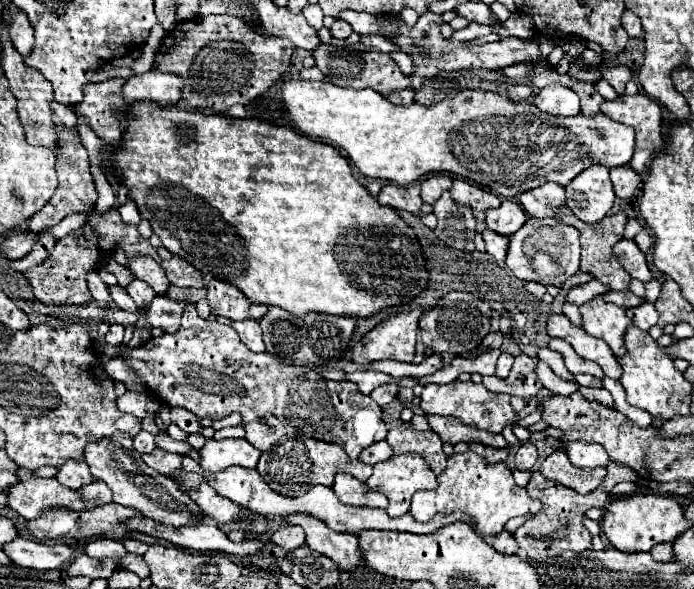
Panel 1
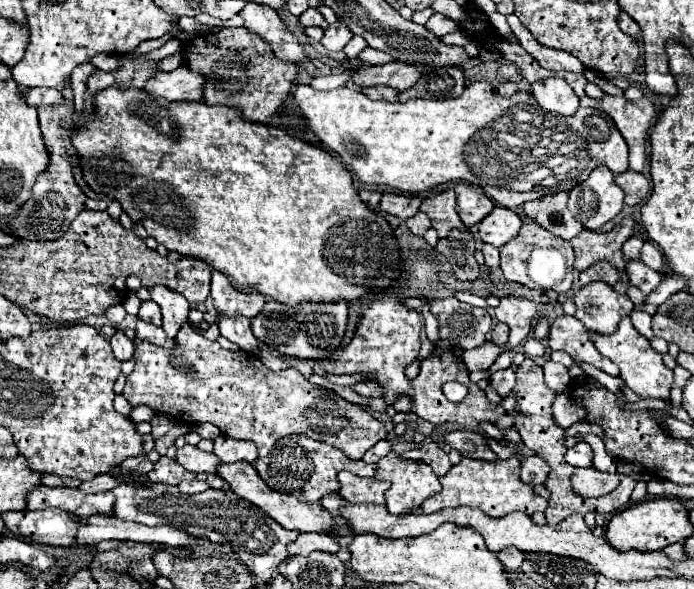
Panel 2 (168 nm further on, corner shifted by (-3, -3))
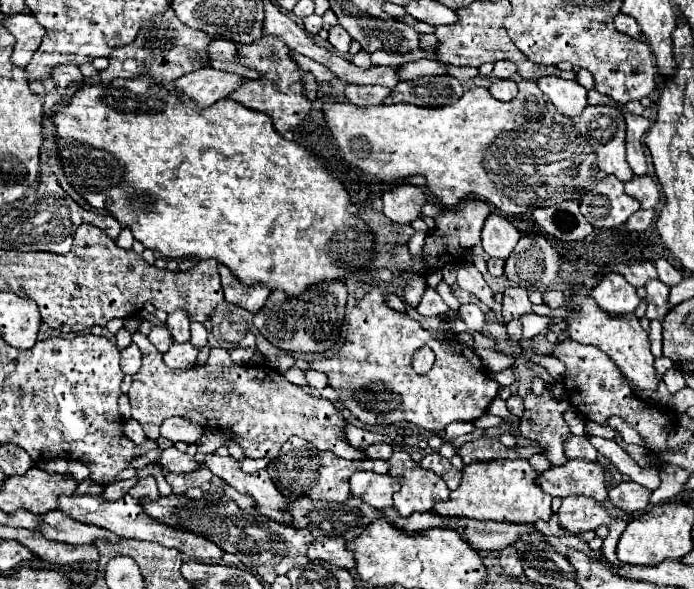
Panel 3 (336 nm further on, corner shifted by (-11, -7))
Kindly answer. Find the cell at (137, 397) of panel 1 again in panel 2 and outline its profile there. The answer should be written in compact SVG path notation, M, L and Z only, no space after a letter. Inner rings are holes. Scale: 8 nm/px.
M137 405L137 407L131 407L131 413L129 417L135 421L135 423L141 423L141 421L151 421L155 415L155 411L151 411L151 407L147 405Z

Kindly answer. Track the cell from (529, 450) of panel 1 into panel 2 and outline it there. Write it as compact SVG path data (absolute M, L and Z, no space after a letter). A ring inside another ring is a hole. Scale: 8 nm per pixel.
M527 455L521 459L521 481L535 485L547 479L549 465L539 455Z

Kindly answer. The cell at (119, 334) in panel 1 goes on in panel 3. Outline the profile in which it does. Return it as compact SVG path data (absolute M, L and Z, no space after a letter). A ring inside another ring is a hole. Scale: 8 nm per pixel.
M133 343L121 351L121 371L127 375L135 375L139 371L139 347Z

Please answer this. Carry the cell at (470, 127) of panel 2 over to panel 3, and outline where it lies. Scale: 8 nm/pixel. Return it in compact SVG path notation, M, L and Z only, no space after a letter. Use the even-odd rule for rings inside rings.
M519 81L519 93L513 101L495 101L491 99L491 93L485 89L485 87L475 87L475 89L469 89L465 91L465 95L451 103L451 105L445 105L445 107L411 107L411 105L405 105L405 103L399 103L399 105L375 105L375 107L357 107L357 105L351 105L351 103L323 103L323 113L325 113L325 119L327 119L327 125L345 157L345 161L349 161L351 165L359 167L361 171L373 175L375 179L407 179L407 177L415 177L415 175L421 175L425 177L425 187L443 203L443 207L451 209L455 207L461 199L467 199L469 195L477 195L477 197L483 197L483 201L487 201L489 205L495 205L499 211L505 211L509 215L519 215L519 213L525 213L529 209L537 209L537 207L543 207L543 205L555 205L555 203L561 203L561 201L567 201L567 199L579 199L583 193L591 191L593 189L593 183L595 181L601 181L601 173L603 175L615 175L619 181L627 183L631 177L633 177L633 171L627 167L627 161L625 161L625 119L623 119L623 113L619 107L615 105L587 105L583 109L581 115L577 117L567 117L567 115L561 115L555 105L537 89L537 83L535 81Z

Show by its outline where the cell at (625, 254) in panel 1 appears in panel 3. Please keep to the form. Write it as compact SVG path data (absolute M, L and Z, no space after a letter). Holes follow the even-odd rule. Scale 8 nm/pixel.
M653 279L645 285L647 291L647 317L653 319L663 319L669 313L669 287L663 285L659 279Z

